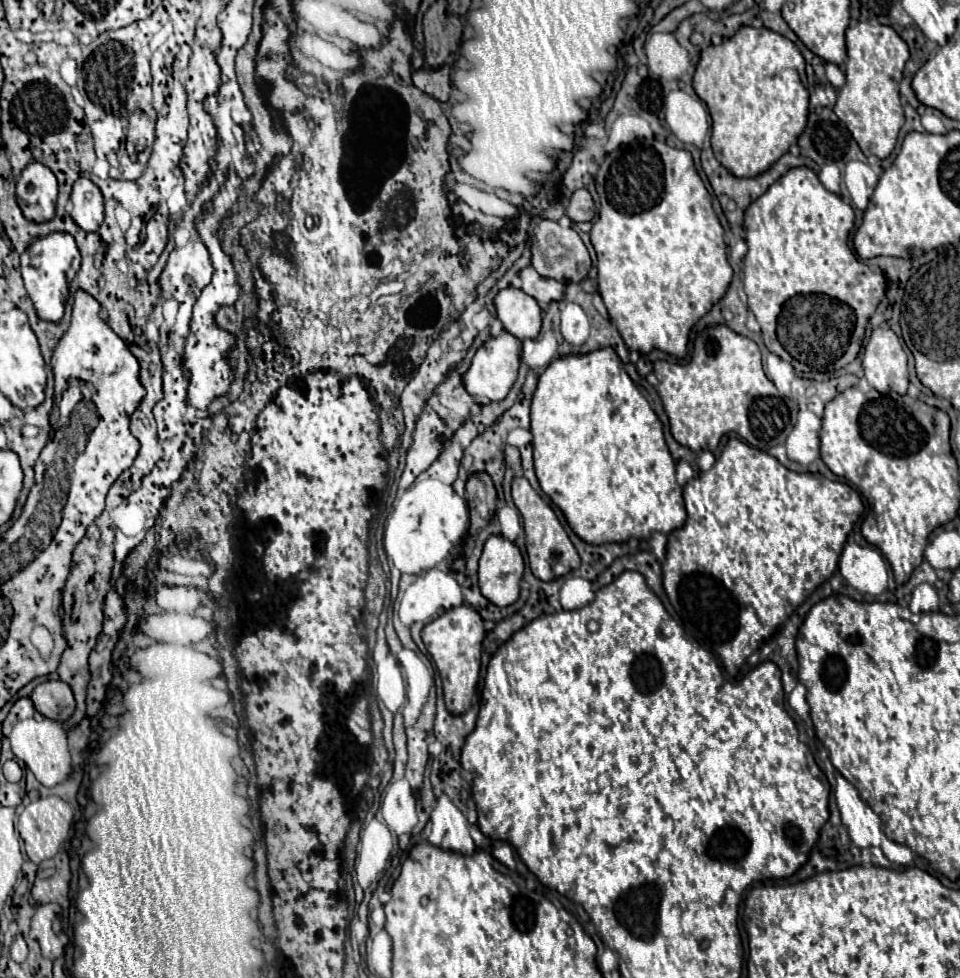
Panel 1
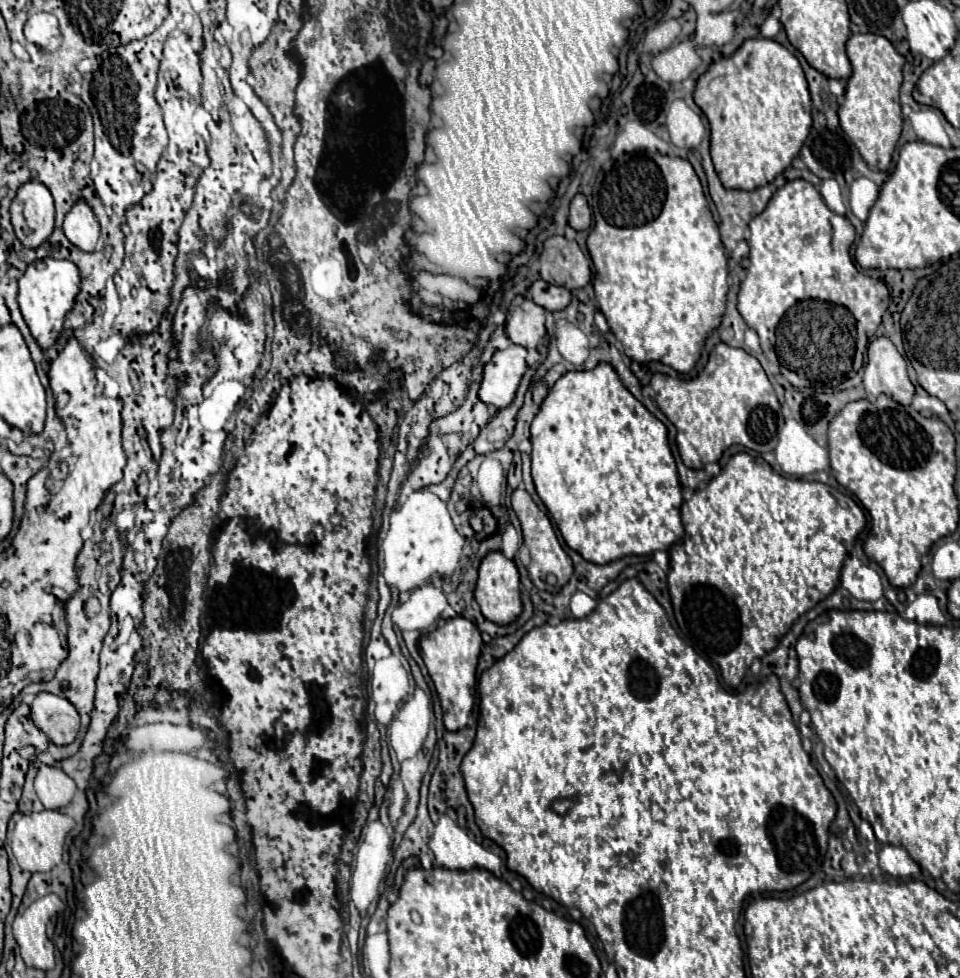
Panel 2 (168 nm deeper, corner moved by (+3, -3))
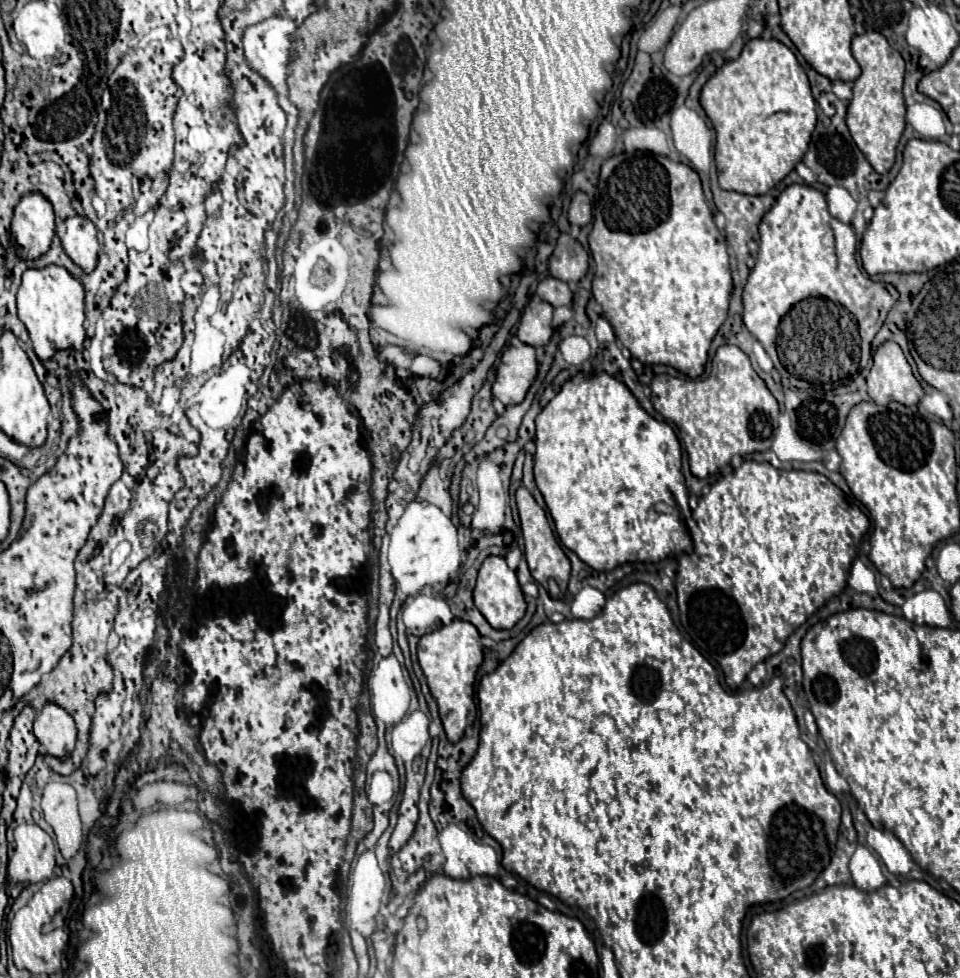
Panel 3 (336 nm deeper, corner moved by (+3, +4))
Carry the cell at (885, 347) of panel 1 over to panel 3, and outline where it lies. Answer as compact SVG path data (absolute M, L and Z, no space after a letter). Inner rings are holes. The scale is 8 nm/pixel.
M884 342L876 354L874 354L874 366L868 374L868 396L876 402L876 404L890 404L890 402L898 402L898 404L906 404L906 406L916 406L922 396L924 390L920 386L920 382L914 378L912 368L904 356L904 352L900 350L900 346L896 342Z

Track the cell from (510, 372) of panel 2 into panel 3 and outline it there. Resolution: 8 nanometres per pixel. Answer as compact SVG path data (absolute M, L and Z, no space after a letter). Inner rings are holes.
M528 344L514 348L510 346L500 360L496 382L492 386L494 398L498 398L504 406L520 404L526 398L528 388L532 386L538 374L536 350Z

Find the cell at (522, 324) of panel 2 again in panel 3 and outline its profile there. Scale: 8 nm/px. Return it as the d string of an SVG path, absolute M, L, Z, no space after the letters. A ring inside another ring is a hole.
M534 296L522 312L516 336L524 344L530 344L534 348L546 346L554 334L552 312L554 312L554 308L550 304L546 304L544 300L538 300L538 296Z

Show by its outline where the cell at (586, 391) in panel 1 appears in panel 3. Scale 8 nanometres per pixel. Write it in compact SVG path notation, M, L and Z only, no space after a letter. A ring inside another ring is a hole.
M598 372L598 374L576 374L574 378L570 378L562 390L548 402L548 406L538 414L536 418L536 454L534 454L534 478L538 484L538 490L542 492L548 512L554 520L556 532L560 542L572 550L582 562L590 564L590 568L594 568L596 572L610 572L616 566L622 566L626 562L660 562L668 556L680 554L680 552L694 552L692 548L692 540L690 540L690 530L686 526L686 512L688 512L688 490L684 484L684 476L682 476L682 448L678 444L678 438L674 434L674 430L666 424L666 422L658 422L652 416L648 416L644 412L644 408L638 404L638 400L632 396L632 392L618 382L616 378L608 376L606 372ZM666 502L668 506L672 506L672 512L664 514L664 512L656 512L656 504Z

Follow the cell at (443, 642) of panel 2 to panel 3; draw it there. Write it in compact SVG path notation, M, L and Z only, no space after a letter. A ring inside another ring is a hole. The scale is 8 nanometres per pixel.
M452 620L452 624L422 636L418 642L418 662L426 676L430 694L438 704L438 714L448 740L460 740L466 726L474 724L474 682L482 660L482 636L470 622L464 620Z

